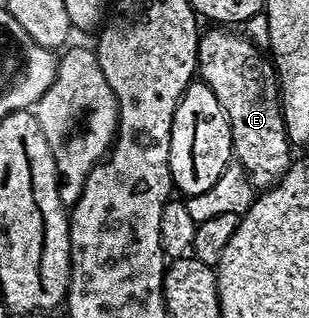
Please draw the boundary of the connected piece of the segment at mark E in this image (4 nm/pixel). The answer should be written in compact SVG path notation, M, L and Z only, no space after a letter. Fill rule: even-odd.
M211 26L211 28L202 33L199 37L199 66L197 69L197 76L202 83L209 86L209 90L213 90L213 94L217 94L217 102L221 102L221 110L225 110L225 114L229 118L229 126L231 127L231 147L233 149L233 156L238 163L243 165L244 170L247 172L248 178L251 180L252 185L256 189L266 190L271 188L283 175L287 172L287 167L289 167L293 162L293 155L291 156L291 151L293 151L293 145L287 138L287 127L283 121L283 106L281 103L281 89L279 86L279 78L275 71L275 65L266 55L263 56L261 53L260 45L254 44L250 38L246 35L240 34L238 36L238 31L228 30L223 26Z

